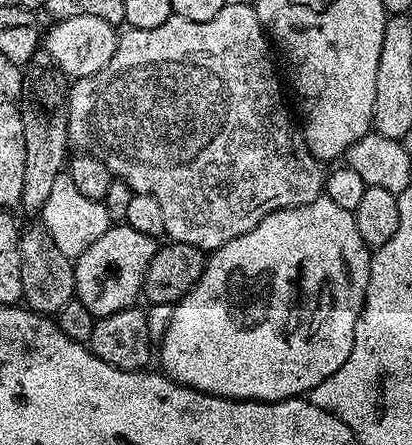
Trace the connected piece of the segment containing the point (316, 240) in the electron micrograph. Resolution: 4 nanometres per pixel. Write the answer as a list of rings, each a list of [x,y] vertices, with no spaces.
[[[319,197],[311,200],[311,204],[292,206],[271,212],[251,232],[243,232],[243,236],[235,236],[227,240],[220,248],[212,251],[205,259],[203,276],[172,307],[173,315],[169,318],[169,327],[165,330],[161,342],[159,338],[160,369],[180,386],[190,386],[204,394],[214,394],[220,398],[236,398],[238,400],[252,400],[254,402],[281,402],[284,398],[305,396],[312,392],[327,376],[339,372],[351,356],[351,348],[355,340],[355,328],[365,306],[365,293],[369,283],[369,259],[371,251],[368,244],[359,236],[359,228],[353,219],[353,211],[339,208],[335,200]]]

